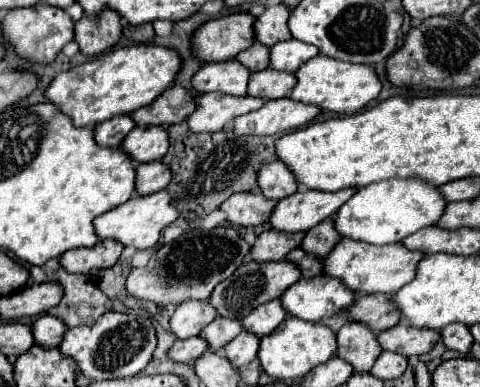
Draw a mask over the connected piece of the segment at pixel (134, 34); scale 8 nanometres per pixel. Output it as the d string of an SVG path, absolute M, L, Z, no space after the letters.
M147 23L147 27L131 27L131 25L125 25L123 27L123 37L133 41L133 43L151 43L155 33L153 33L153 27L151 23Z

